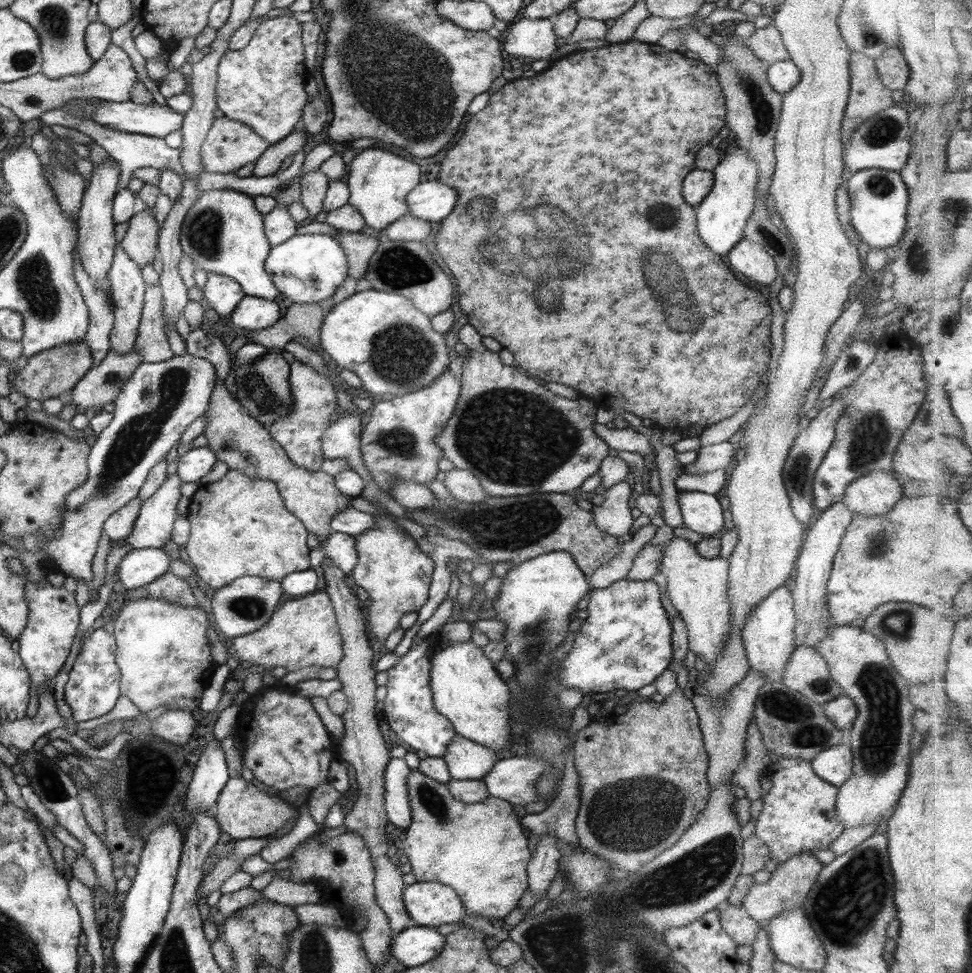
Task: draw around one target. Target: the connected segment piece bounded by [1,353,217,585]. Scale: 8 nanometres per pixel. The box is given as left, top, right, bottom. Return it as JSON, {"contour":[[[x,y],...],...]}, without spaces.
{"contour":[[[189,353],[164,362],[140,363],[113,402],[111,423],[91,446],[86,480],[66,495],[57,535],[47,537],[32,533],[16,538],[4,535],[1,540],[12,549],[32,553],[43,551],[66,577],[82,579],[90,585],[94,579],[92,562],[103,533],[103,523],[113,512],[139,496],[150,469],[165,458],[186,429],[205,414],[211,403],[216,376],[210,361]]]}

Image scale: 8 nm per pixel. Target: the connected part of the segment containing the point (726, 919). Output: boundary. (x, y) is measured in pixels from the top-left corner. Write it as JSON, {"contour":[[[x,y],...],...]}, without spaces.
{"contour":[[[722,905],[719,912],[720,924],[737,945],[751,946],[761,927],[740,905]]]}

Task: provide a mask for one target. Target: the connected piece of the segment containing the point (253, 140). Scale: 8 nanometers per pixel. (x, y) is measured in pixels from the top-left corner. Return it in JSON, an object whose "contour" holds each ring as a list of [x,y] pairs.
{"contour":[[[224,115],[214,119],[206,140],[202,142],[202,149],[200,151],[201,163],[203,169],[209,173],[236,174],[246,164],[256,162],[269,147],[271,145],[266,140],[263,140],[262,136],[258,136],[256,132],[253,132],[246,124],[232,120]]]}

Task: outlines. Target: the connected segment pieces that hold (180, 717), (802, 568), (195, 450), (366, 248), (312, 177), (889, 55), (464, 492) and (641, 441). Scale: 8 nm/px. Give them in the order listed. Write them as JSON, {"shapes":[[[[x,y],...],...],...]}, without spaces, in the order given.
{"shapes":[[[[175,708],[160,715],[158,720],[154,720],[150,730],[154,736],[158,736],[161,745],[170,742],[170,744],[182,746],[190,740],[196,726],[194,715],[191,712]]],[[[842,501],[832,503],[827,509],[824,509],[814,519],[795,563],[798,574],[794,578],[794,582],[790,583],[790,588],[795,600],[794,614],[796,614],[797,620],[804,622],[804,626],[809,628],[805,642],[803,642],[804,645],[815,648],[815,644],[824,638],[828,629],[834,628],[828,619],[826,586],[830,580],[835,555],[838,553],[842,537],[846,534],[853,515],[854,513],[848,510]]],[[[193,447],[178,460],[177,475],[182,482],[200,481],[216,461],[216,454],[208,447]]],[[[339,231],[332,236],[343,246],[347,256],[347,274],[356,280],[362,279],[380,239],[348,231]]],[[[320,169],[303,174],[301,178],[302,196],[299,202],[308,210],[310,218],[316,217],[323,210],[329,181]]],[[[888,47],[875,60],[882,85],[890,91],[904,90],[908,84],[910,70],[903,51],[896,47]]],[[[452,469],[446,472],[443,483],[457,501],[482,502],[487,496],[480,481],[467,470]]],[[[593,422],[592,428],[598,437],[601,437],[606,444],[616,451],[634,452],[637,456],[642,454],[650,454],[654,446],[650,443],[650,439],[642,434],[631,429],[610,429],[605,424]]]]}

